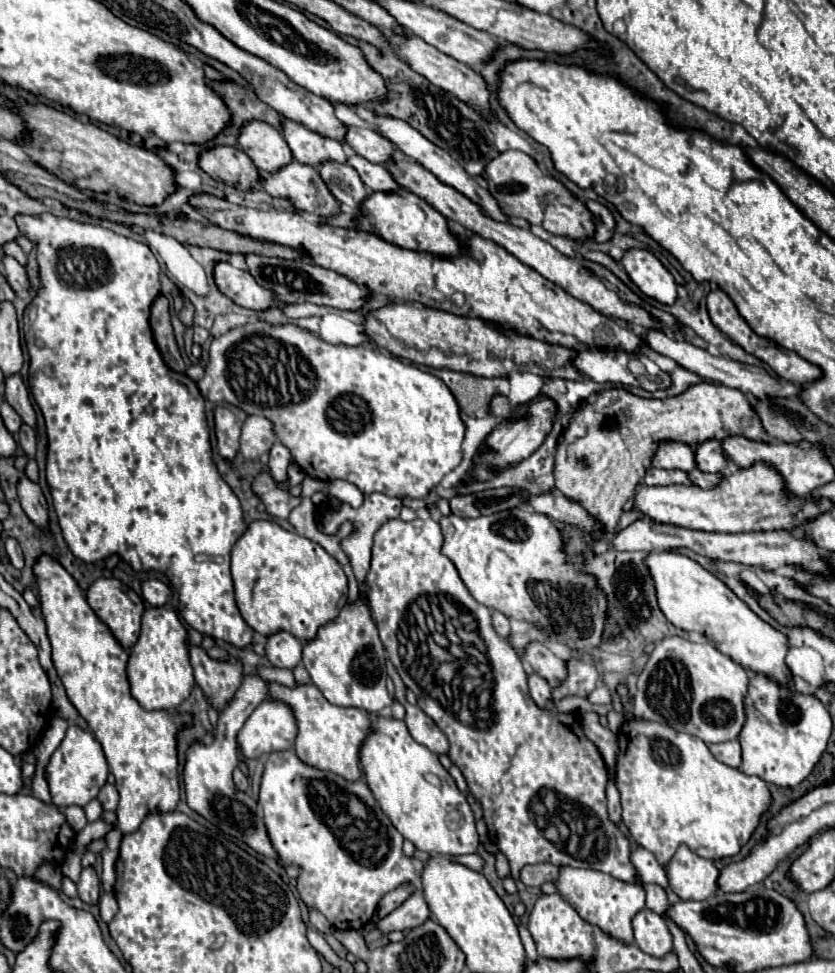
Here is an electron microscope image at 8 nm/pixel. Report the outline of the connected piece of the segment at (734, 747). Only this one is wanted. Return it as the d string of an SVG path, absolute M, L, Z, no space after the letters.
M724 741L718 745L710 745L710 751L718 761L722 761L730 767L738 769L742 763L742 749L740 749L738 741Z

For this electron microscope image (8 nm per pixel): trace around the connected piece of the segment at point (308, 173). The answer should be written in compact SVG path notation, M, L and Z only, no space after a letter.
M296 159L274 173L260 175L260 185L270 195L288 197L294 201L296 209L308 211L320 219L334 215L338 209L336 199L326 189L318 171Z

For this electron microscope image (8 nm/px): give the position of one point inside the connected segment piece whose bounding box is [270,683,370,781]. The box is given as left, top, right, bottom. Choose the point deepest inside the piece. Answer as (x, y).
(328, 738)

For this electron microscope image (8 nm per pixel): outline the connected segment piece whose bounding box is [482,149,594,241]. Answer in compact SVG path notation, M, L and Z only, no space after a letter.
M504 151L492 159L484 169L486 189L498 201L504 215L514 215L526 219L530 225L540 225L552 235L562 235L574 241L584 241L592 237L594 223L586 205L568 193L568 189L550 175L544 175L538 163L522 151Z

